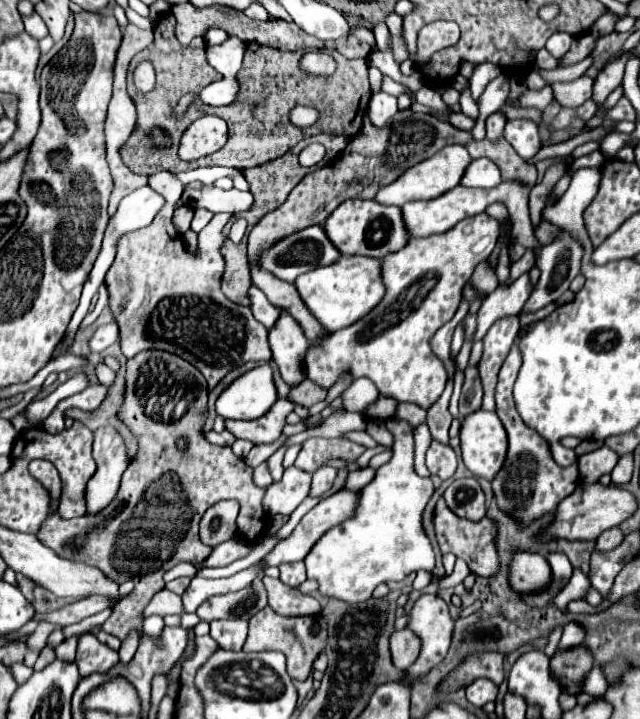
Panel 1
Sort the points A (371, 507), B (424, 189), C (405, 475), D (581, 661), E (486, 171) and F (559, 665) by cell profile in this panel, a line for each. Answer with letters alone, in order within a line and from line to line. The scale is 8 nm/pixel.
A C
B
D F
E

